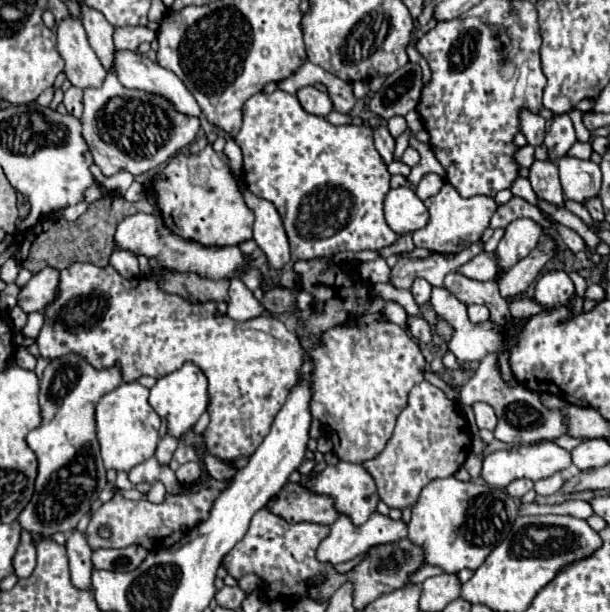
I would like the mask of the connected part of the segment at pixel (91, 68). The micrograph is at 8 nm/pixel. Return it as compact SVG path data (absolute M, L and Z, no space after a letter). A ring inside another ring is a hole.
M68 16L58 24L58 52L64 60L64 72L72 86L96 88L102 86L106 70L88 44L86 32L78 18Z

